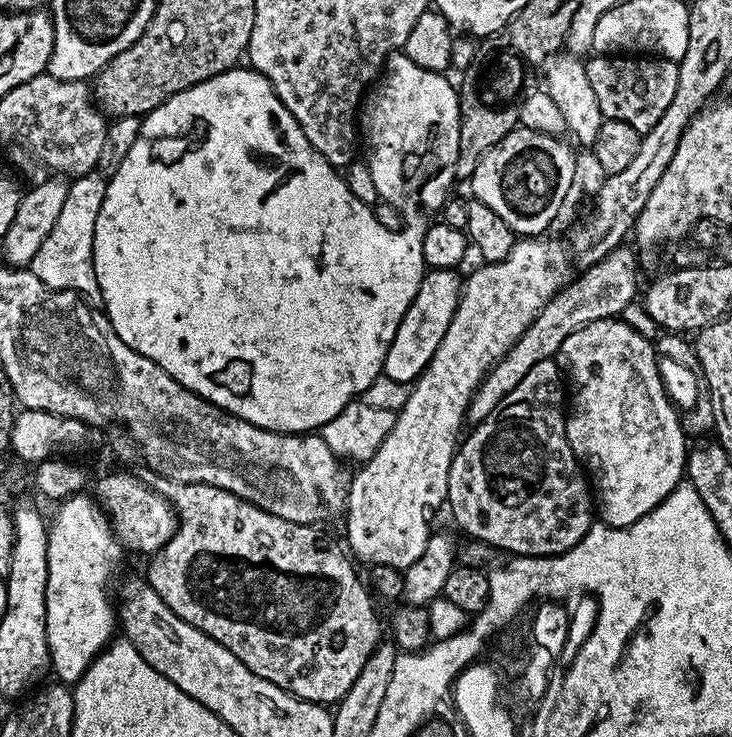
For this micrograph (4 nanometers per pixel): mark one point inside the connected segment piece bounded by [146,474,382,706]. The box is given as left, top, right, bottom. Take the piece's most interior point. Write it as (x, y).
(287, 603)

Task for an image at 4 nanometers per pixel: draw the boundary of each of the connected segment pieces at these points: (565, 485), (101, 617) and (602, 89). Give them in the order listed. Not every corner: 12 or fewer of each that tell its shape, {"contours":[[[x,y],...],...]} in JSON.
{"contours":[[[538,362],[463,437],[447,507],[473,541],[561,556],[594,496],[566,380]],[[91,495],[50,520],[45,632],[75,685],[118,624],[122,545]],[[587,61],[605,120],[645,134],[676,93],[679,63]]]}

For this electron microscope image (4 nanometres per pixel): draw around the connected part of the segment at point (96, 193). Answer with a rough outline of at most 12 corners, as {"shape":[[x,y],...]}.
{"shape":[[99,171],[68,184],[62,214],[32,259],[43,284],[64,290],[92,259],[108,189]]}

